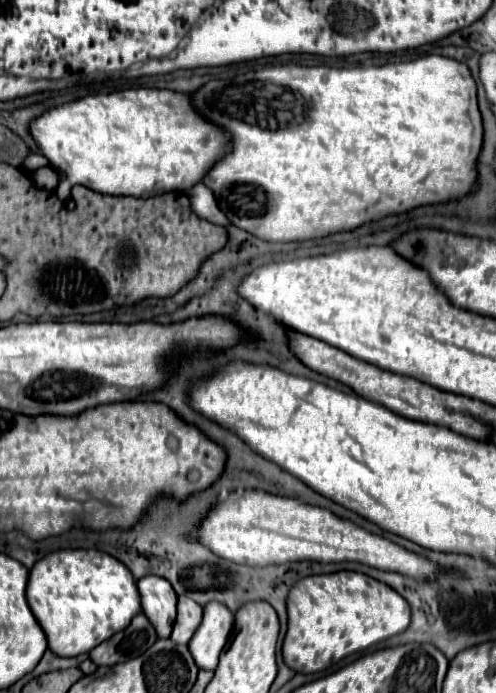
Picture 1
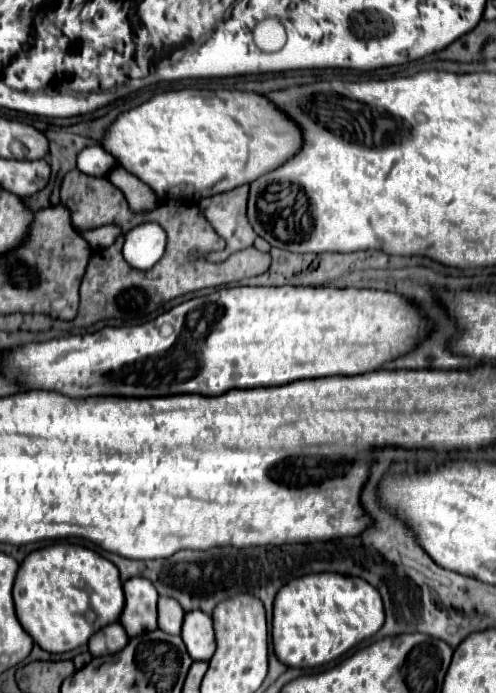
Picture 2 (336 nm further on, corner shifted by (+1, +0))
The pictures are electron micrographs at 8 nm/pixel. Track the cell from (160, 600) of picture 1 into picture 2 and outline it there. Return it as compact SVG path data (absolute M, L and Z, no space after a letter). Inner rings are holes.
M132 577L124 583L126 605L120 615L128 637L136 637L144 631L158 629L158 591L152 587L152 581L144 577Z

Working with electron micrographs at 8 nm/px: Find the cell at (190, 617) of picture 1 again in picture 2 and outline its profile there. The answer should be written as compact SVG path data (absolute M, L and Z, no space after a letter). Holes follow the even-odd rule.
M160 597L158 601L158 629L170 635L180 635L184 623L184 609L172 597Z

